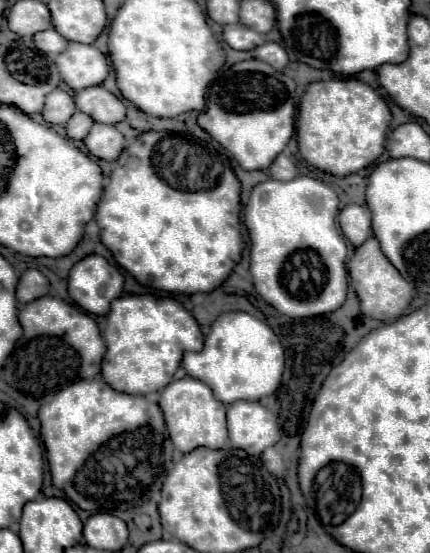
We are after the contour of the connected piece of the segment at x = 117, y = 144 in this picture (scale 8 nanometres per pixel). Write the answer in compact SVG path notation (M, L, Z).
M93 123L89 135L85 137L85 145L91 155L105 159L105 161L115 161L125 147L125 139L115 129L115 125Z

